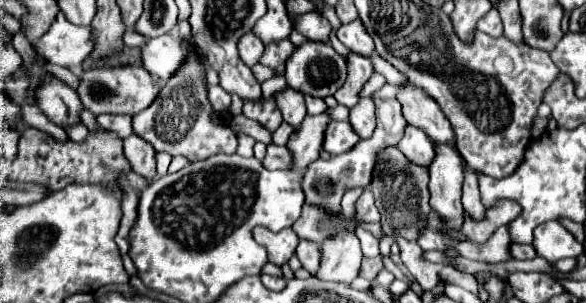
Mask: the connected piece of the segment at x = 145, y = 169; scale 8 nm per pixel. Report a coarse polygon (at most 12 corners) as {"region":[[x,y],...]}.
{"region":[[132,133],[124,139],[124,155],[134,173],[156,177],[156,151]]}

